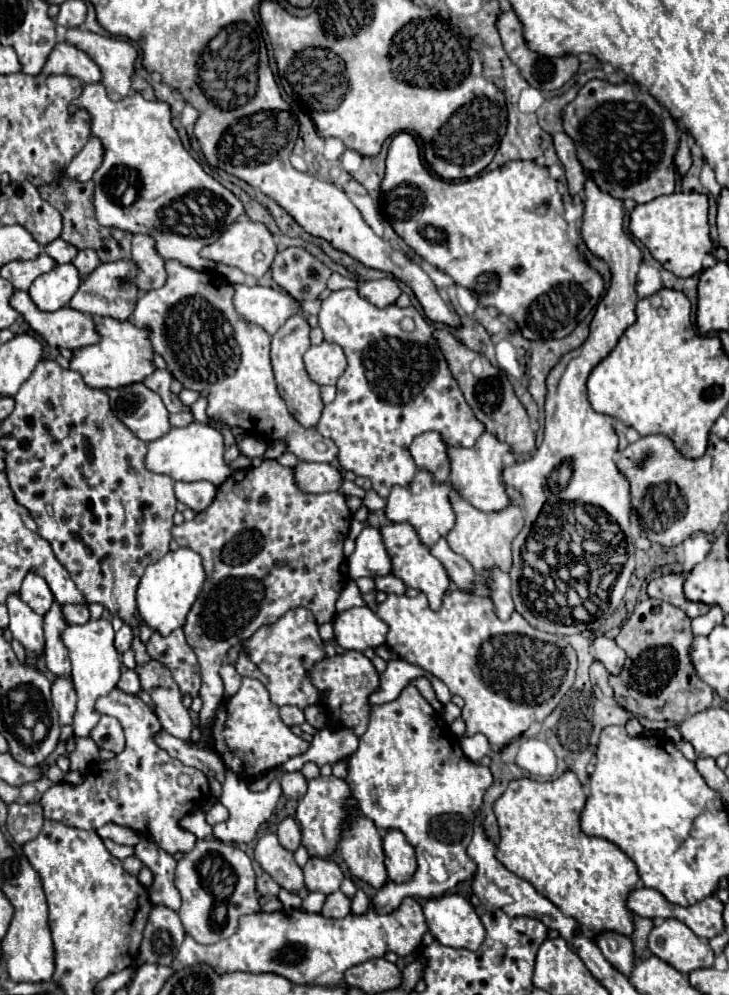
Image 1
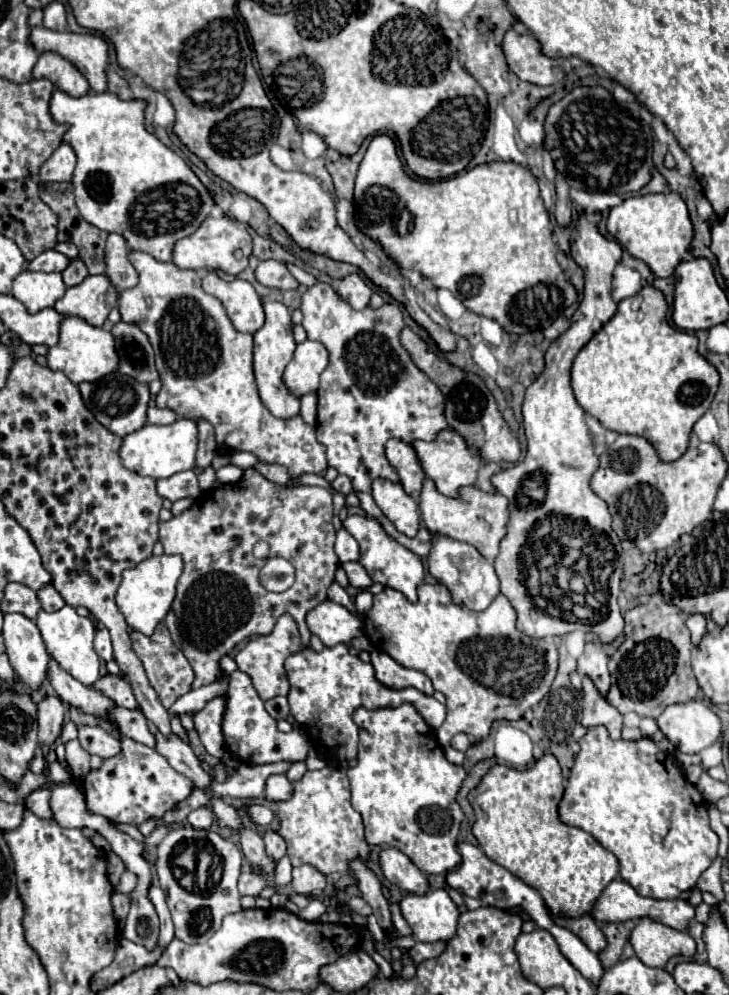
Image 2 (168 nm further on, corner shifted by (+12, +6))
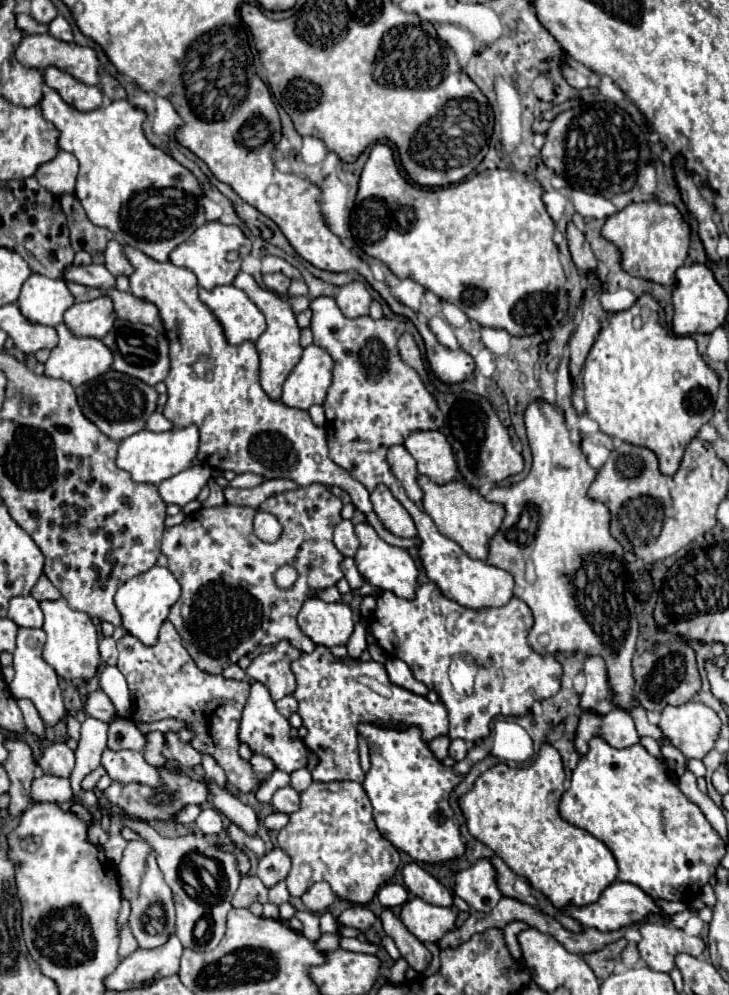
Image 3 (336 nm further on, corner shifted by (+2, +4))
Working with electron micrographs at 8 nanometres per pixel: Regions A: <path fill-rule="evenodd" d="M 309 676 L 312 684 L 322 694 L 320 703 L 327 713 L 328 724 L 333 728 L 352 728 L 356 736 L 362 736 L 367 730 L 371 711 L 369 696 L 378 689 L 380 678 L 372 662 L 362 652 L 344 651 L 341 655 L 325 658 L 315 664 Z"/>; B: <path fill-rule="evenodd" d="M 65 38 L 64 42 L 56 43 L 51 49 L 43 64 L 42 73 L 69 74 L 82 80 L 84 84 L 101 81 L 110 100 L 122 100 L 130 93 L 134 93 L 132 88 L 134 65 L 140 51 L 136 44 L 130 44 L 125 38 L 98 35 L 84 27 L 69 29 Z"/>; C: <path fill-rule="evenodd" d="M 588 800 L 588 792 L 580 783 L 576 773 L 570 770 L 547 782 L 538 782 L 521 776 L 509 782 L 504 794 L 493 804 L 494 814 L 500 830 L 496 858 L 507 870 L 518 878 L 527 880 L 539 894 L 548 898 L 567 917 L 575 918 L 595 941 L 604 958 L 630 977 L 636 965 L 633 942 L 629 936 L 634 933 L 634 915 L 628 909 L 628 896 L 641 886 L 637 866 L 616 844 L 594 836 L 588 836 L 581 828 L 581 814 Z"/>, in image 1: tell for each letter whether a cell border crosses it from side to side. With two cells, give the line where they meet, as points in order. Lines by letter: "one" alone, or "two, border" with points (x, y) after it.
A: one
B: two, border (65, 41), (81, 49), (97, 65), (100, 70), (101, 80)
C: two, border (628, 937), (615, 931), (602, 931), (595, 940)

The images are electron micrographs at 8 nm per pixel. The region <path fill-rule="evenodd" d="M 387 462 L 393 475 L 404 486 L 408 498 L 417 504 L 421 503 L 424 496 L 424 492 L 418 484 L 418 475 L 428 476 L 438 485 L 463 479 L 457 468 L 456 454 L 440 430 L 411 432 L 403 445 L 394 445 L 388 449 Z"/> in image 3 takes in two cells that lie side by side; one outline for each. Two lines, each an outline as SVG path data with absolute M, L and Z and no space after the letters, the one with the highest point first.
M439 431L411 432L403 443L406 450L412 454L417 462L419 475L428 476L438 485L449 484L449 482L461 481L463 476L457 468L456 454L446 436Z
M394 445L388 449L387 462L393 475L404 486L408 498L412 502L420 504L424 492L418 484L419 473L416 459L404 445Z

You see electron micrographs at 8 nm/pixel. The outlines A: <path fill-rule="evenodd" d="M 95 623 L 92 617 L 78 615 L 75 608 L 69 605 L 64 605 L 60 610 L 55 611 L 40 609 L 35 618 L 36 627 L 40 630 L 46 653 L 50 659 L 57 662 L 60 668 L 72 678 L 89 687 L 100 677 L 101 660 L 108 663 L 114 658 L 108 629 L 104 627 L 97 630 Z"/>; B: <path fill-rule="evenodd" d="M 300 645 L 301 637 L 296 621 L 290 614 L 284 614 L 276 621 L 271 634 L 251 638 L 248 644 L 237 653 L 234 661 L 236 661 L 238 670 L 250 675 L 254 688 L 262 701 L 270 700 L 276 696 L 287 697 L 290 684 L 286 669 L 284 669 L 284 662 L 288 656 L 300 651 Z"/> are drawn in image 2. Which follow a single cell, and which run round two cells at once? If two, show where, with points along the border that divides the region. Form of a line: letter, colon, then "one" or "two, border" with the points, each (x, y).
A: two, border (97, 630), (92, 644), (95, 653), (101, 659)
B: one

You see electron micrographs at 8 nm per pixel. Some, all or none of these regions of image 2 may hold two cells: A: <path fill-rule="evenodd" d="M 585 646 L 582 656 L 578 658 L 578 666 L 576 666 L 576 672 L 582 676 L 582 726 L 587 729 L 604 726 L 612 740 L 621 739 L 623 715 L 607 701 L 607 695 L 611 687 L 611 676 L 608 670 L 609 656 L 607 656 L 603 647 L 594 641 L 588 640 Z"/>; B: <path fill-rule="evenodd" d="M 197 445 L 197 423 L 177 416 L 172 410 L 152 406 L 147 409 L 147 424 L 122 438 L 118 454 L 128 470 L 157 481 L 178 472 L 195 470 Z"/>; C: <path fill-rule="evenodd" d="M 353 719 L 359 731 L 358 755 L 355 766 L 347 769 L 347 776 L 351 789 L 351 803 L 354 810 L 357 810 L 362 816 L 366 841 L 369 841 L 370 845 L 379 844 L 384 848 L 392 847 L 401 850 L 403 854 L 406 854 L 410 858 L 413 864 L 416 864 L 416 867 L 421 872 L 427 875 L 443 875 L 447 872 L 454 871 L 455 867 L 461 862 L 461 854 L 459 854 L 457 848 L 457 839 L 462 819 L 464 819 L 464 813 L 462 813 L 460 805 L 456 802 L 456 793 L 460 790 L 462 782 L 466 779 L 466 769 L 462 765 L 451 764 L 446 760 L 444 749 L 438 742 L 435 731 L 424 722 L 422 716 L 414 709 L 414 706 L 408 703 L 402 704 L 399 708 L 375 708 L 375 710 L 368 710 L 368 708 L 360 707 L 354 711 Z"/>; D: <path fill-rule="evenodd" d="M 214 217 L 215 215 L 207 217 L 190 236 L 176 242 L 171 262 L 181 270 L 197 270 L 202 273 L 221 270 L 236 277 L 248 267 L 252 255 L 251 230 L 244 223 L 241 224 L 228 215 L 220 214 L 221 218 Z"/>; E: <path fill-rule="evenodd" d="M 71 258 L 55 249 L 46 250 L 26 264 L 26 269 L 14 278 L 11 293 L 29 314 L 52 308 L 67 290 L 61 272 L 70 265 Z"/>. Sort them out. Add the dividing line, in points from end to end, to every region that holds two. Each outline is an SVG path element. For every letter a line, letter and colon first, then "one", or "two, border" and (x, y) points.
A: two, border (582, 677), (588, 677), (597, 691), (606, 699)
B: two, border (178, 416), (172, 423), (147, 423)
C: one
D: one
E: two, border (26, 269), (47, 272), (56, 271), (60, 273)

